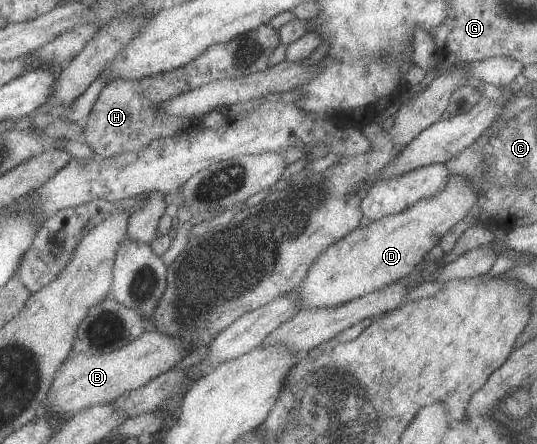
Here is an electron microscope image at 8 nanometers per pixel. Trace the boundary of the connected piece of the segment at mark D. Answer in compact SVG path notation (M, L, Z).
M449 173L447 185L436 196L415 202L403 213L391 214L370 225L356 228L347 237L331 245L329 250L325 250L311 266L305 282L297 287L301 309L341 306L395 281L401 281L476 204L477 186L471 184L465 176Z

